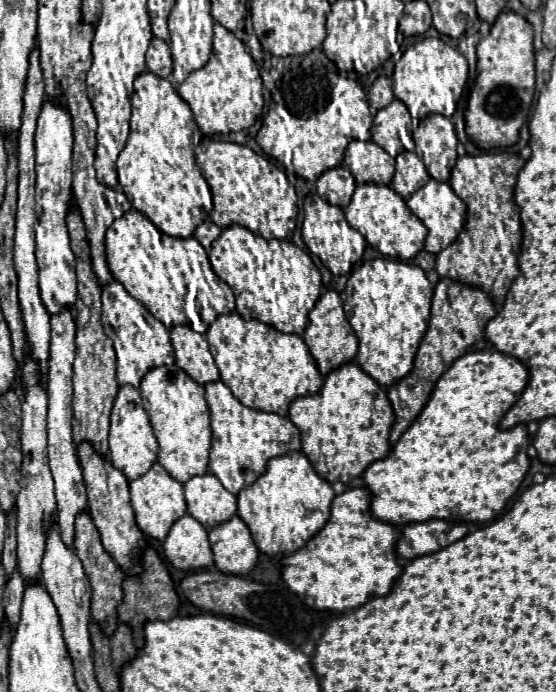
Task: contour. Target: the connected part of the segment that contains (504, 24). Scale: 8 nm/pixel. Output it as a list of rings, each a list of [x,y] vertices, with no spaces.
[[[503,10],[491,32],[477,44],[479,76],[469,96],[465,114],[469,138],[485,150],[503,148],[517,142],[517,132],[529,116],[535,90],[535,56],[533,56],[533,26],[517,12]]]

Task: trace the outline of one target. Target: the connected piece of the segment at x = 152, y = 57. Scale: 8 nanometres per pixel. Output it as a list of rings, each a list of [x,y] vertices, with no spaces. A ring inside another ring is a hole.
[[[153,38],[147,50],[147,70],[161,78],[169,78],[173,72],[173,62],[171,62],[171,52],[167,42],[161,38]]]

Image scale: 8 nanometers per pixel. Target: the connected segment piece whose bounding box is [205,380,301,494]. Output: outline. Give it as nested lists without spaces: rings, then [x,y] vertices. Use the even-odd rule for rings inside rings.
[[[209,382],[205,386],[205,400],[211,412],[211,452],[209,452],[209,472],[215,474],[221,484],[237,494],[245,486],[253,484],[259,474],[263,474],[267,460],[293,450],[301,450],[301,436],[297,426],[287,418],[273,412],[261,412],[243,406],[231,390],[221,382]]]

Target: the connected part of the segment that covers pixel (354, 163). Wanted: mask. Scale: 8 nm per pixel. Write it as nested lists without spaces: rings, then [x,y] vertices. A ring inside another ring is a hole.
[[[353,140],[346,148],[343,164],[355,176],[357,184],[389,184],[395,174],[395,158],[391,158],[373,140]]]

